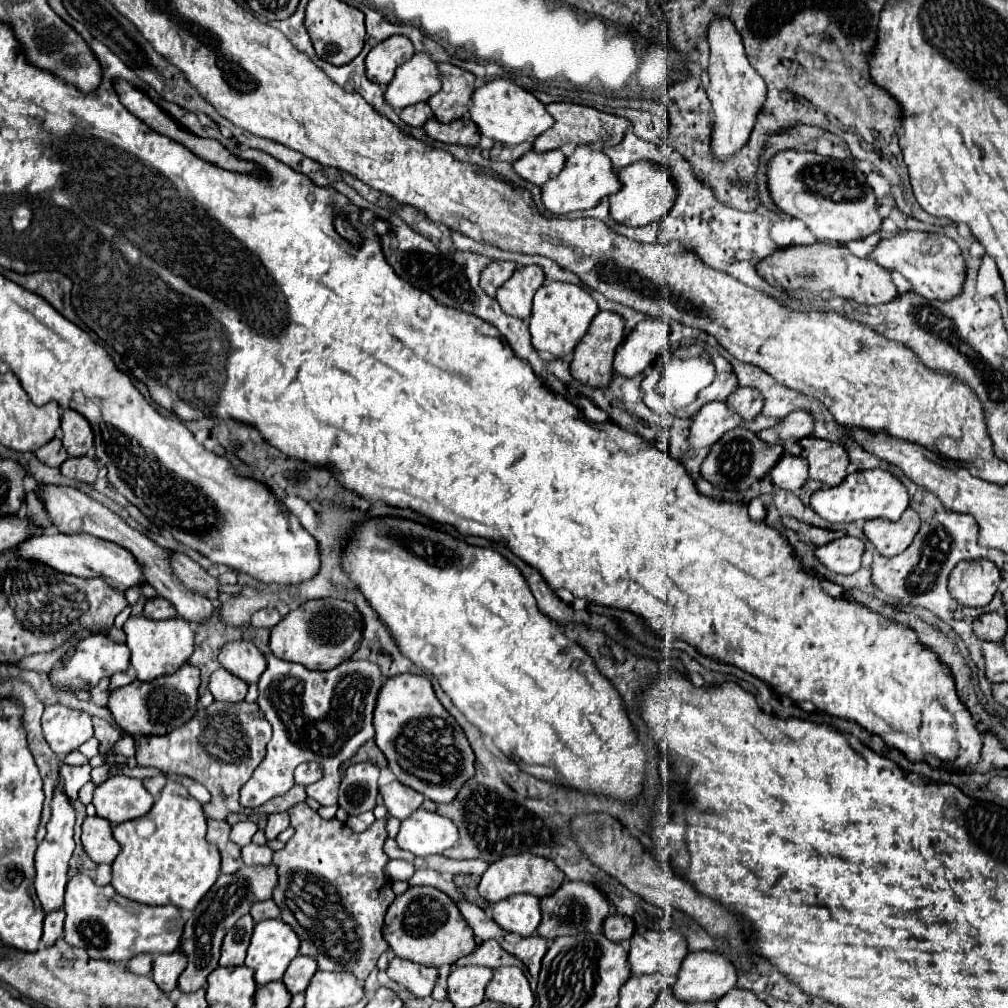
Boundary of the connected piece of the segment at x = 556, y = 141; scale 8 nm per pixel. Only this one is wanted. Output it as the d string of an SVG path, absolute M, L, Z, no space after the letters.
M550 103L550 105L546 105L546 111L556 119L556 123L534 141L532 149L537 153L558 149L566 143L584 145L584 143L602 141L604 147L614 147L622 141L626 129L630 127L630 123L624 117L608 115L608 113L596 111L592 107L582 107L576 103Z

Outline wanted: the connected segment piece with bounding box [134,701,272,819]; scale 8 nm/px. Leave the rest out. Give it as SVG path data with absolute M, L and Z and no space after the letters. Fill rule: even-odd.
M214 701L210 707L204 707L204 715L196 715L190 719L190 723L186 723L184 727L176 729L174 733L166 735L162 741L160 737L136 737L136 761L140 767L160 767L162 771L168 771L168 773L184 773L192 779L196 779L198 783L202 783L212 799L208 803L204 803L204 813L208 819L226 819L228 813L244 813L244 807L240 807L238 803L238 791L240 787L250 779L252 771L256 769L256 765L264 759L264 751L266 751L266 743L270 741L272 737L272 729L270 729L270 723L264 719L264 715L260 715L260 709L256 703L246 703L246 701L240 701L240 703L218 703ZM174 739L190 739L190 759L186 763L176 763L168 757L166 749L170 747L178 747L178 745L172 745Z

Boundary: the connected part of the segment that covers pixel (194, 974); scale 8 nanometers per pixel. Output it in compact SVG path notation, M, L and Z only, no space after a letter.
M264 865L264 867L242 867L234 875L220 875L216 883L212 885L212 891L196 905L196 909L188 915L188 921L184 925L180 951L188 959L188 967L182 971L178 979L178 987L184 993L192 993L196 989L206 987L206 977L210 971L218 967L220 957L220 945L226 935L226 931L250 911L252 903L264 901L272 895L272 887L276 885L276 867Z

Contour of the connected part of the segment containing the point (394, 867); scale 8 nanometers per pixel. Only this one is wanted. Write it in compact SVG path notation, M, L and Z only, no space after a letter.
M390 859L385 867L385 873L391 881L410 879L416 869L412 862Z

